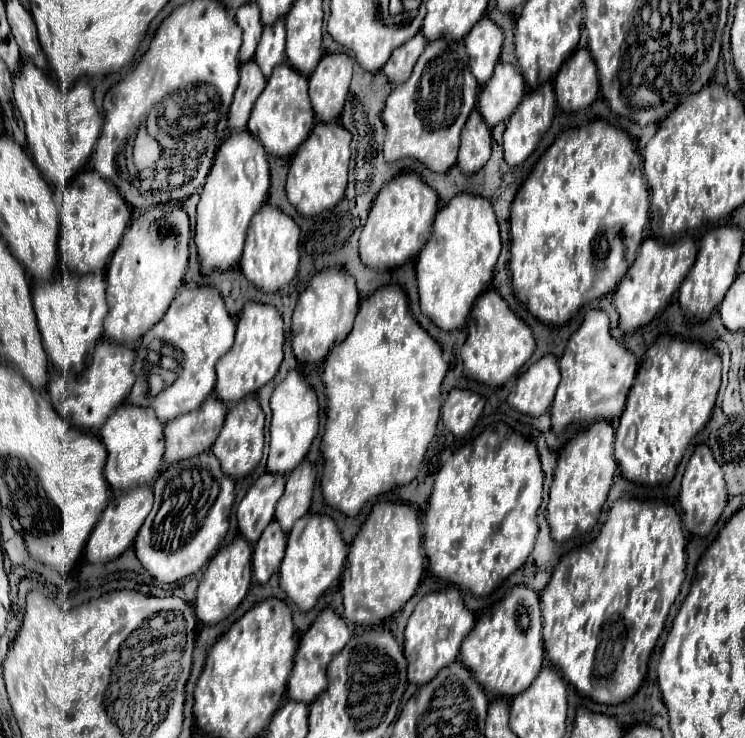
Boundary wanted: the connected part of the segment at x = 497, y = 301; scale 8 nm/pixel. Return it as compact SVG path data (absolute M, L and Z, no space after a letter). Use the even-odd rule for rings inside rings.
M494 289L482 293L468 317L468 339L460 353L464 361L464 375L488 387L502 387L522 369L534 349L536 343L530 327L510 311L506 301Z

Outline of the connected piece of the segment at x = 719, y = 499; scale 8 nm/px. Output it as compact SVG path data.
M698 445L686 465L686 473L682 479L680 507L682 507L684 527L692 535L706 537L712 531L712 527L718 523L726 503L728 503L728 495L726 495L726 487L724 487L724 473L722 473L720 465L714 461L712 451L706 445Z

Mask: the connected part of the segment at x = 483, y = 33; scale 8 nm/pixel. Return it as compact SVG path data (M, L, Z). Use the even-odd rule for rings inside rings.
M488 17L480 19L480 23L476 23L476 27L472 27L472 31L466 35L464 45L470 57L470 69L480 85L484 85L492 77L494 65L500 59L502 41L502 29Z

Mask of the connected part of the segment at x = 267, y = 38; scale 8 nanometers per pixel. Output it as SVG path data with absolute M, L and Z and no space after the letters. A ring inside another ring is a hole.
M284 21L274 23L272 27L264 27L264 35L260 39L260 47L256 49L256 63L262 69L264 77L272 75L276 65L286 63L286 29Z

